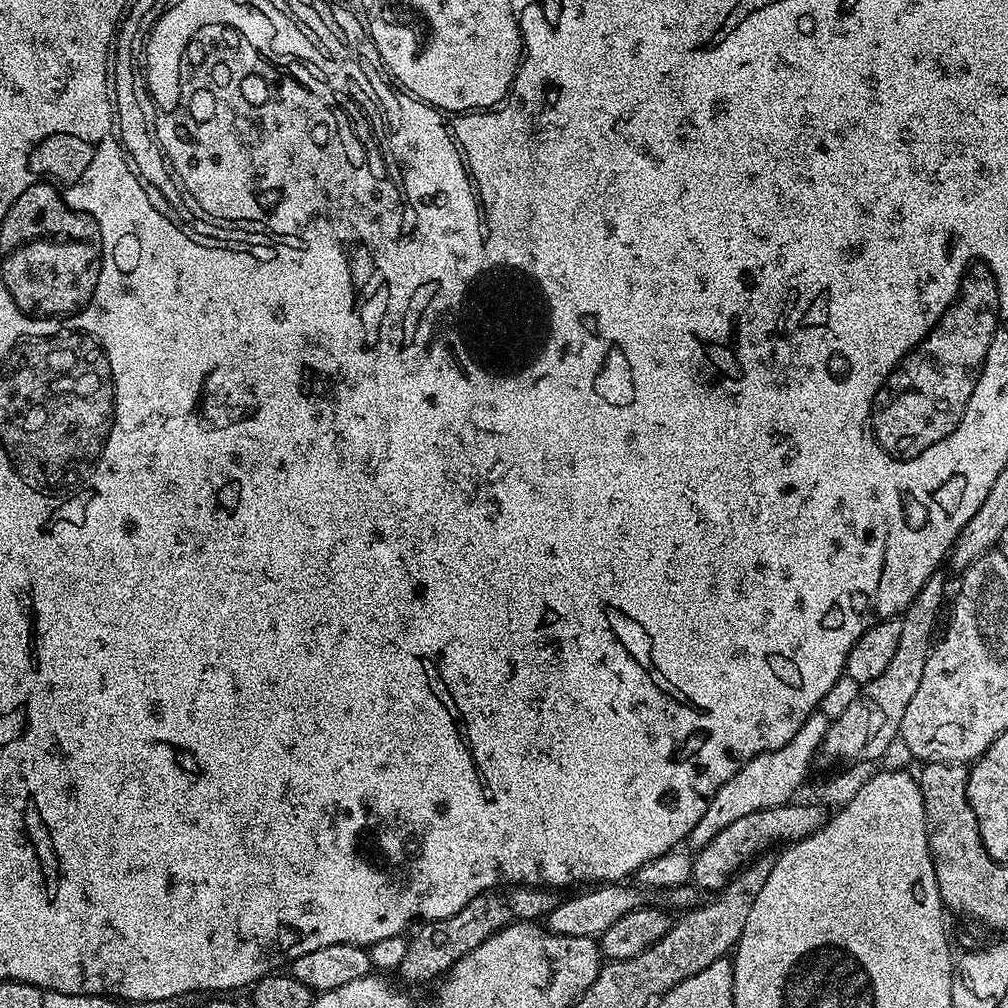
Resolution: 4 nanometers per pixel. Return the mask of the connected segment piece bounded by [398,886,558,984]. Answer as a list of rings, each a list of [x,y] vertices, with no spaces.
[[[512,886],[507,890],[489,890],[478,894],[473,900],[466,902],[466,906],[458,910],[458,914],[419,925],[420,933],[408,940],[406,958],[402,958],[398,976],[408,984],[424,984],[435,976],[443,977],[462,957],[470,954],[474,946],[482,946],[486,938],[490,938],[507,924],[539,921],[555,910],[557,903],[557,893],[543,886]]]

